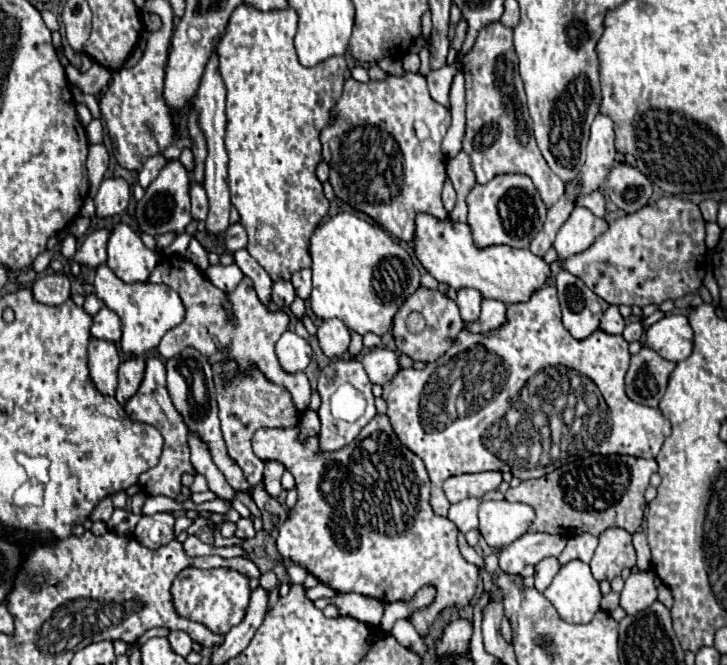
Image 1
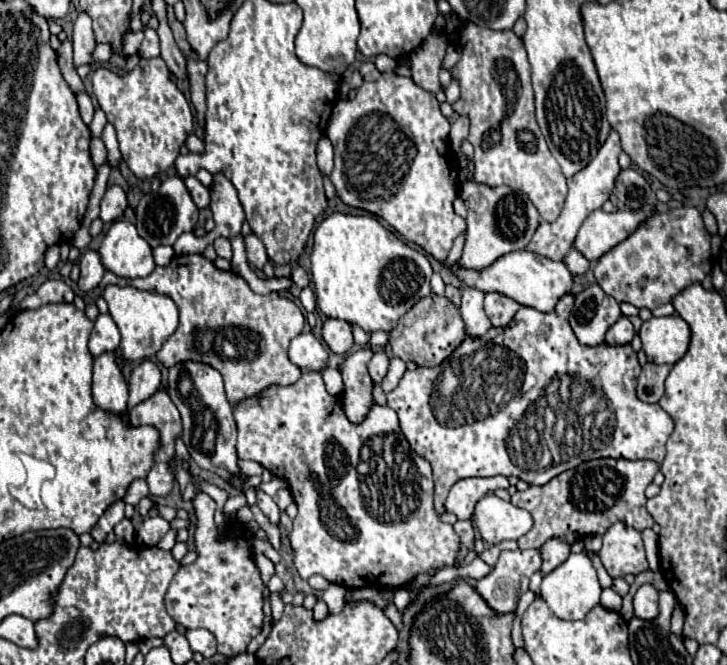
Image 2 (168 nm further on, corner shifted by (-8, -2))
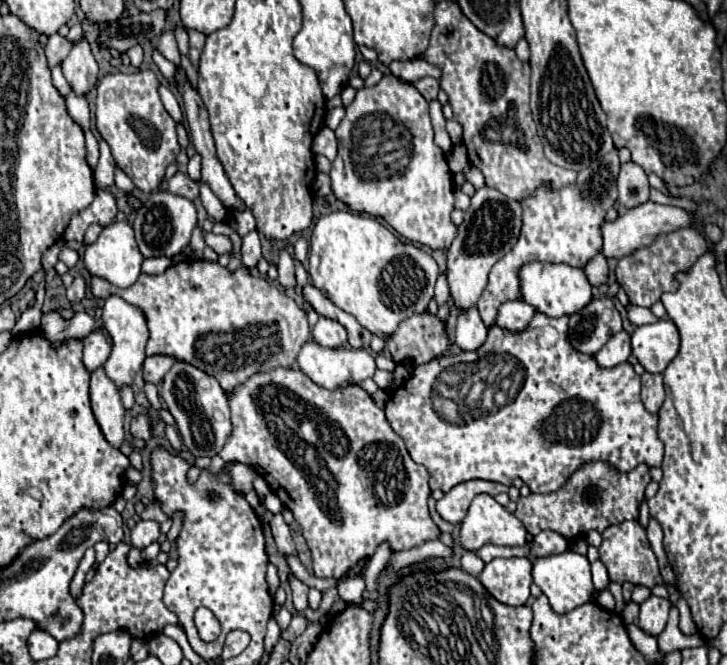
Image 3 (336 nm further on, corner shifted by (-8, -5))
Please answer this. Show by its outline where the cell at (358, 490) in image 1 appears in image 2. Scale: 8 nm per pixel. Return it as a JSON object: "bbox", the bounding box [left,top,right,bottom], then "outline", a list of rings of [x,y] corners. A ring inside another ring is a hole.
{"bbox":[233,372,461,590],"outline":[[[303,372],[303,376],[293,384],[293,386],[271,386],[269,390],[263,390],[257,396],[245,398],[233,406],[235,410],[235,422],[237,422],[237,456],[241,460],[255,460],[275,476],[281,476],[289,482],[289,490],[297,502],[299,514],[293,520],[293,532],[289,536],[291,548],[295,552],[295,568],[303,580],[307,580],[313,574],[321,574],[325,580],[333,584],[341,584],[345,588],[375,588],[375,590],[395,590],[401,586],[411,584],[421,572],[431,572],[431,570],[441,570],[447,566],[453,566],[459,560],[459,548],[461,540],[459,534],[453,530],[451,524],[441,522],[439,514],[433,508],[433,478],[431,478],[431,464],[415,454],[403,436],[399,428],[397,414],[389,406],[373,406],[373,414],[361,422],[361,426],[349,426],[345,418],[341,418],[341,406],[337,406],[337,396],[329,396],[323,384],[321,374],[317,372]],[[393,466],[399,466],[399,474],[393,476]]]}

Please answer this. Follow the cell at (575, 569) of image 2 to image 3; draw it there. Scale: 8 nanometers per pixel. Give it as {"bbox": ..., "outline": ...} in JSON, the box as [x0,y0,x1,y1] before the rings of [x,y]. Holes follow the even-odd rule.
{"bbox":[533,549,593,613],"outline":[[[571,549],[547,557],[537,557],[533,561],[533,583],[547,595],[555,613],[569,613],[577,605],[591,601],[593,583],[591,583],[591,569],[585,555],[579,555]]]}

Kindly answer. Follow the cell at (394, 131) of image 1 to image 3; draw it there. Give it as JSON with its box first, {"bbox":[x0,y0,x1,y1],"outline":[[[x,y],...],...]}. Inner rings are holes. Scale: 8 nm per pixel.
{"bbox":[329,75,457,249],"outline":[[[385,75],[377,85],[359,89],[335,135],[339,139],[339,153],[329,173],[335,197],[353,211],[383,217],[399,235],[411,241],[419,241],[431,249],[449,249],[457,235],[457,227],[451,223],[453,177],[443,151],[433,143],[429,103],[415,85],[403,83],[393,75]]]}

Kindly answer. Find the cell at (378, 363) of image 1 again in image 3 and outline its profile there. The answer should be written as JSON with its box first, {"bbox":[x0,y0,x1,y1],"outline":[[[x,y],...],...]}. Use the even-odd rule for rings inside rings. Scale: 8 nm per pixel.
{"bbox":[297,341,375,389],"outline":[[[307,341],[297,357],[301,371],[325,389],[359,383],[375,373],[375,359],[365,349],[325,349]]]}

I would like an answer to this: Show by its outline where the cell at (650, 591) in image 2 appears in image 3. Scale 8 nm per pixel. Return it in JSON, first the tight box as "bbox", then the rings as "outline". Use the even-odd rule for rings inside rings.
{"bbox":[639,597,671,637],"outline":[[[649,597],[645,603],[641,603],[639,627],[641,627],[647,635],[657,637],[657,635],[665,629],[665,625],[667,625],[669,609],[671,609],[671,603],[669,603],[667,599]]]}

